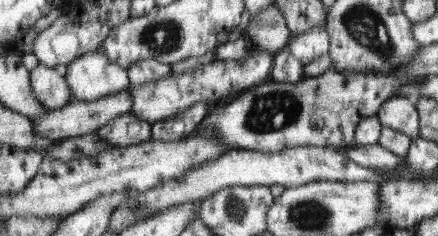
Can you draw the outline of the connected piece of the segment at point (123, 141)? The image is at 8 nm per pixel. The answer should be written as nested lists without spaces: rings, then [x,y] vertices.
[[[126,113],[114,118],[108,124],[100,126],[95,132],[102,141],[112,146],[127,147],[152,139],[152,125],[134,113]]]

